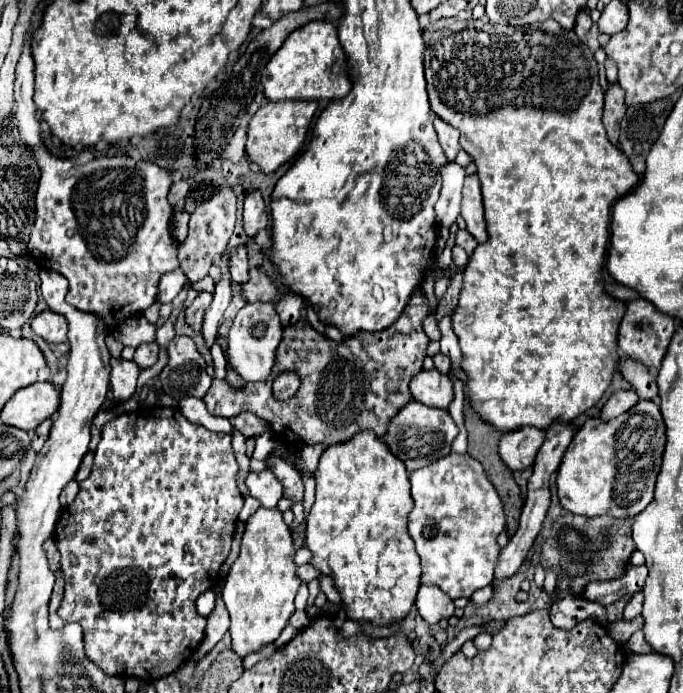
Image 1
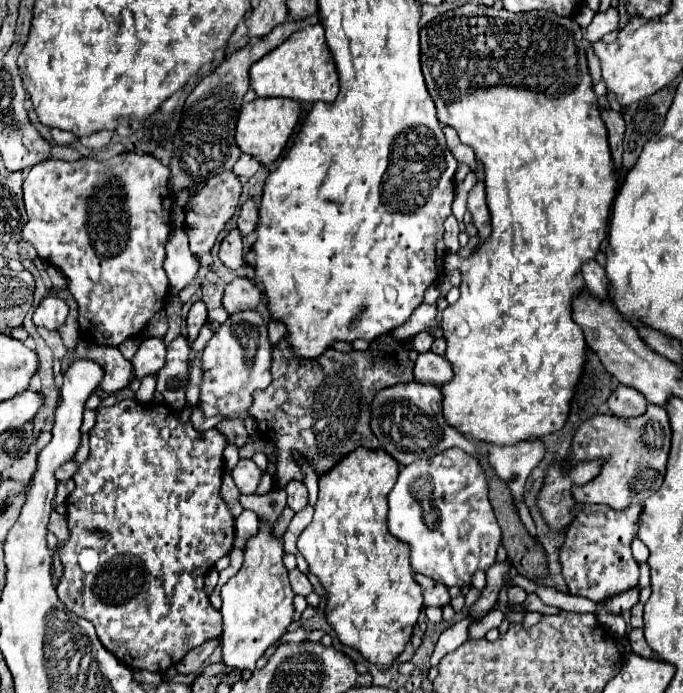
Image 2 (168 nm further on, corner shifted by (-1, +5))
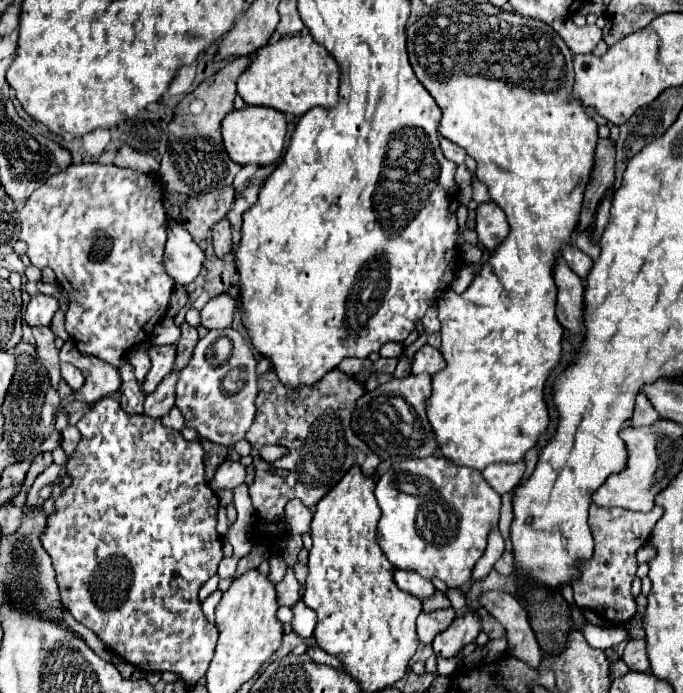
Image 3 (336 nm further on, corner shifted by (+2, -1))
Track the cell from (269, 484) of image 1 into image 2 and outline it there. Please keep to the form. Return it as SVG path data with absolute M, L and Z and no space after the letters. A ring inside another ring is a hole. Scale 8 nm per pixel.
M239 459L239 463L231 471L231 475L233 475L239 491L243 495L247 495L247 493L257 491L259 483L261 483L261 477L263 477L263 471L253 463L253 459Z

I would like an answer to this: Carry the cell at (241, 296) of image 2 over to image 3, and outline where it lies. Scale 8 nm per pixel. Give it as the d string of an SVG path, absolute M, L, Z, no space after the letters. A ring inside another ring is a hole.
M218 295L210 299L200 311L200 325L206 329L226 329L232 325L232 315L236 311L236 299L230 295Z

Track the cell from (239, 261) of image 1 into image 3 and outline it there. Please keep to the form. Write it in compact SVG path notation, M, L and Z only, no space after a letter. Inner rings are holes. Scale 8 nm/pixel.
M226 217L222 219L222 223L216 223L216 227L212 227L212 245L214 245L214 251L220 259L224 259L232 251L230 223Z

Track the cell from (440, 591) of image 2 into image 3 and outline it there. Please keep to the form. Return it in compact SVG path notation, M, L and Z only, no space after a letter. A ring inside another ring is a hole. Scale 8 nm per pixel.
M396 569L394 571L394 581L396 585L402 589L402 591L408 591L420 599L424 597L430 597L434 593L434 585L430 583L430 579L424 579L412 571L400 571Z

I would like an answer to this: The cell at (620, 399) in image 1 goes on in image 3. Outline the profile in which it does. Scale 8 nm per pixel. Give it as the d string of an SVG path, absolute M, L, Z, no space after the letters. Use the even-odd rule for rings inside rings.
M644 393L638 395L636 399L636 409L634 409L634 415L632 419L628 421L628 425L632 427L642 427L642 425L652 425L660 419L660 413L656 413L656 409L652 407L652 403L648 401L648 397Z

